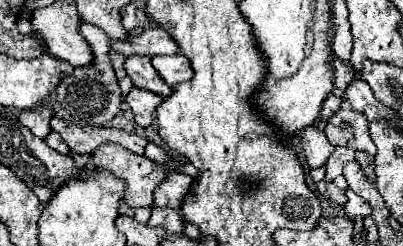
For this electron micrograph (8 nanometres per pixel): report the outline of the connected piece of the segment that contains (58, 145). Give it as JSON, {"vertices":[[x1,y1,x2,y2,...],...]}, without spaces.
{"vertices":[[54,131,48,133,46,143,48,143,48,147,52,147,54,151,58,151,58,153,62,153,62,155,68,155,68,153,70,153,68,145,64,145,64,141,62,141,62,139,58,137,58,133,54,133]]}

